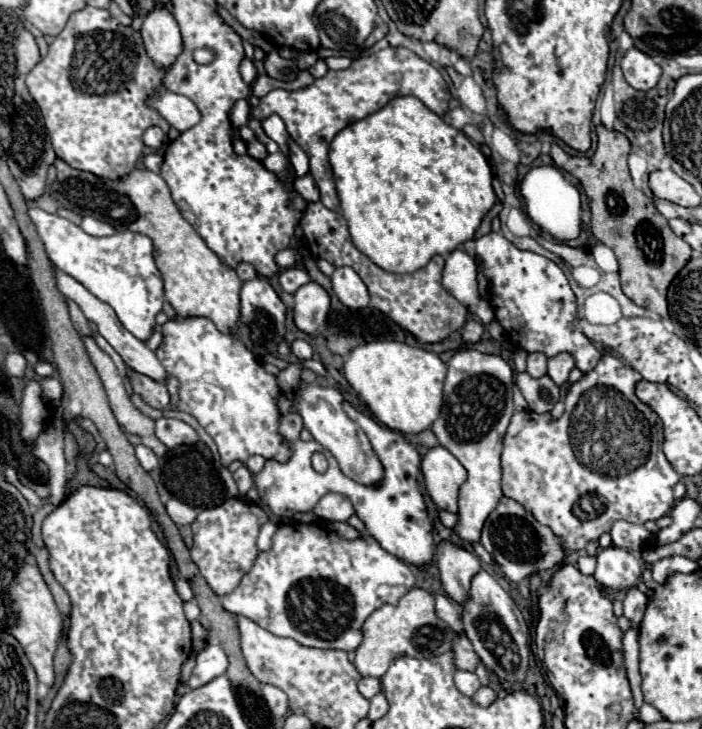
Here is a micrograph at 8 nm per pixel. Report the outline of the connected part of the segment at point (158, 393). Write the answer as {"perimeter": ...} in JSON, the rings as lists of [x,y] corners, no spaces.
{"perimeter":[[[131,371],[133,393],[141,395],[143,401],[155,409],[167,409],[171,405],[171,395],[165,381],[155,381],[143,373]]]}

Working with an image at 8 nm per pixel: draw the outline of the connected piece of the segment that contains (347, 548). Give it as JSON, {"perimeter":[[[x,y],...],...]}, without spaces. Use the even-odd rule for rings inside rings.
{"perimeter":[[[283,523],[273,535],[271,549],[257,555],[237,589],[223,595],[221,603],[229,613],[243,615],[273,635],[291,637],[307,647],[355,651],[363,639],[363,621],[381,605],[397,603],[413,587],[415,575],[407,563],[387,553],[373,537],[349,541],[317,524]]]}

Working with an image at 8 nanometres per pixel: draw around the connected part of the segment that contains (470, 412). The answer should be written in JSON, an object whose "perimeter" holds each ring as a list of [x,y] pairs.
{"perimeter":[[[475,349],[459,351],[447,363],[443,409],[431,425],[439,443],[451,451],[467,469],[469,477],[459,489],[459,511],[453,533],[469,545],[479,543],[489,513],[497,507],[501,493],[501,447],[513,417],[513,371],[499,355],[483,355]]]}

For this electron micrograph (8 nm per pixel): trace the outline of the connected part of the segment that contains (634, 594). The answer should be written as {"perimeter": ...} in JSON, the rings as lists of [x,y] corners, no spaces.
{"perimeter":[[[631,587],[625,593],[625,599],[623,599],[623,615],[631,621],[631,627],[633,629],[639,629],[639,623],[641,623],[641,619],[645,615],[647,601],[649,601],[649,597],[645,593],[641,593],[637,587]]]}

